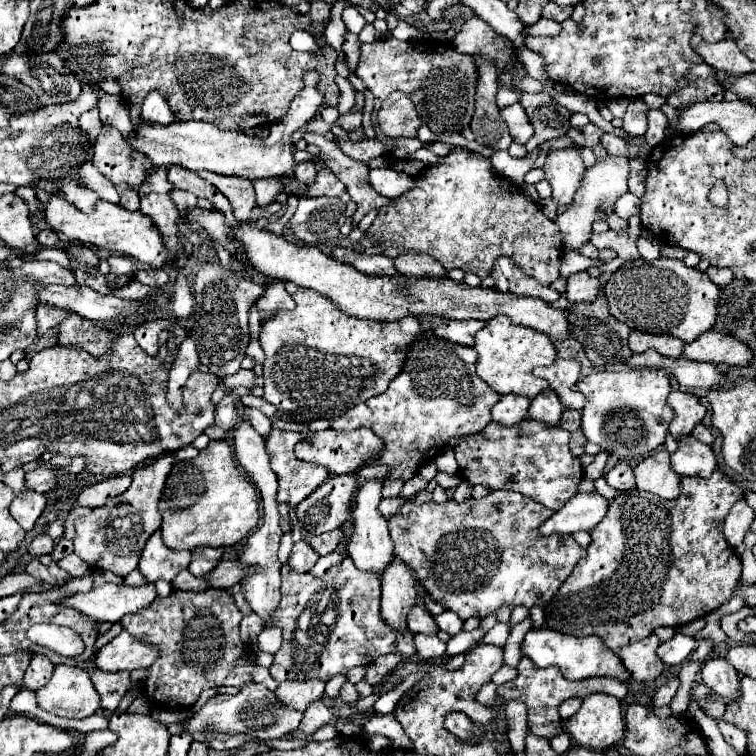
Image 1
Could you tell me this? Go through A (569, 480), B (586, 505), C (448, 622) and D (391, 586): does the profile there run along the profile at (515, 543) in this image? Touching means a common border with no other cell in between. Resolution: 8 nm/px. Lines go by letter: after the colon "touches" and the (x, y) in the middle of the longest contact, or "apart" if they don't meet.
A: touches (521, 493)
B: touches (552, 534)
C: touches (455, 613)
D: touches (408, 567)

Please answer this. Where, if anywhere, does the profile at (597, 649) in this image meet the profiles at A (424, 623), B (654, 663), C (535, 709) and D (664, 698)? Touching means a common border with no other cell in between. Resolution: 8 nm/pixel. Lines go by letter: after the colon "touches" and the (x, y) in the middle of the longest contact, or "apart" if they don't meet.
A: apart
B: touches (623, 665)
C: touches (567, 677)
D: apart

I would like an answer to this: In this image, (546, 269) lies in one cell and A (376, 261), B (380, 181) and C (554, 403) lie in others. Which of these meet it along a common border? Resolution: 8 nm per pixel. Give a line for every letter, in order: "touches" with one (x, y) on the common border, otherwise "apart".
A: touches (385, 255)
B: touches (405, 191)
C: apart

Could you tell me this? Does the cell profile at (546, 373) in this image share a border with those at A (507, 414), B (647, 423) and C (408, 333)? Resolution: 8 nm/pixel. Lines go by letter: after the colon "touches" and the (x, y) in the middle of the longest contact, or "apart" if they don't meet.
A: apart
B: touches (579, 393)
C: apart

